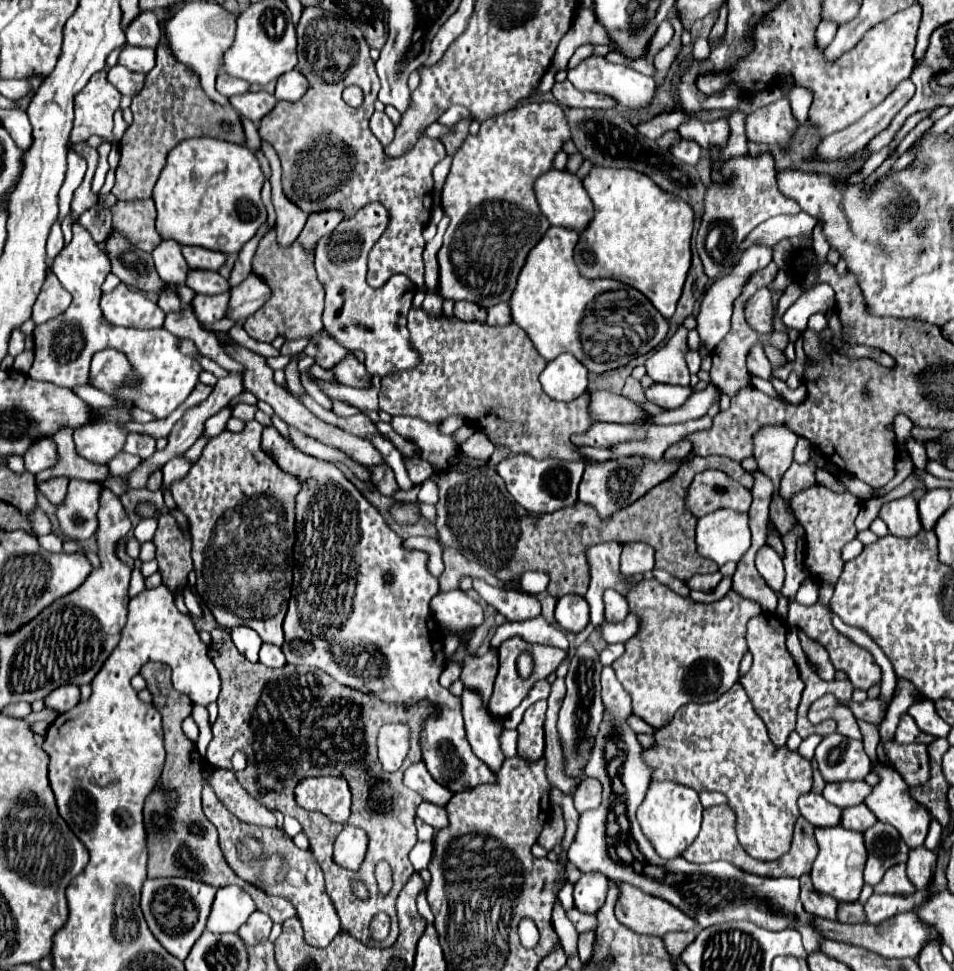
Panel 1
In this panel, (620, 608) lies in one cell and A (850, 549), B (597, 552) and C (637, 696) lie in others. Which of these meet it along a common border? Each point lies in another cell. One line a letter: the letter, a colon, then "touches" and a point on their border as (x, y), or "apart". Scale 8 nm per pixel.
A: apart
B: touches (603, 601)
C: touches (627, 602)

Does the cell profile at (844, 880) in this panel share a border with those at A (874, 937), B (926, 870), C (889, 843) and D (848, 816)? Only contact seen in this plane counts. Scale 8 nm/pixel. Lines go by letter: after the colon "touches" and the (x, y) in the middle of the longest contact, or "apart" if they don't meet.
A: apart
B: apart
C: touches (865, 857)
D: touches (850, 829)

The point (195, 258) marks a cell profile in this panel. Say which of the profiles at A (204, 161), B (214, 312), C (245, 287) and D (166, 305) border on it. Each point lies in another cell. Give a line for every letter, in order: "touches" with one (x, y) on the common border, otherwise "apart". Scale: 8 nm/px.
A: touches (205, 248)
B: apart
C: apart
D: apart

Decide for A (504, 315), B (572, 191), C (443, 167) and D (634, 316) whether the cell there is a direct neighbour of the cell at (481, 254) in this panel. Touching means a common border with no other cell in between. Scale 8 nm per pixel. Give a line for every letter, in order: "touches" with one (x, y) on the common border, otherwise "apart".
A: touches (497, 303)
B: touches (536, 198)
C: touches (447, 175)
D: touches (525, 259)

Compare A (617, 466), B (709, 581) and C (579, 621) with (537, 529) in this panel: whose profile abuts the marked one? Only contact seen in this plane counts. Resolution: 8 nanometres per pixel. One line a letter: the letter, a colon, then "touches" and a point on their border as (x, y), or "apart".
A: touches (634, 502)
B: touches (701, 574)
C: touches (572, 593)

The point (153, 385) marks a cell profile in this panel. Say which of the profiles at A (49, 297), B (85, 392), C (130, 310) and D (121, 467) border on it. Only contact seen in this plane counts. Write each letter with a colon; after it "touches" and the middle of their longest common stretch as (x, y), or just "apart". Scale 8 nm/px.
A: touches (68, 304)
B: touches (81, 385)
C: touches (121, 325)
D: apart

